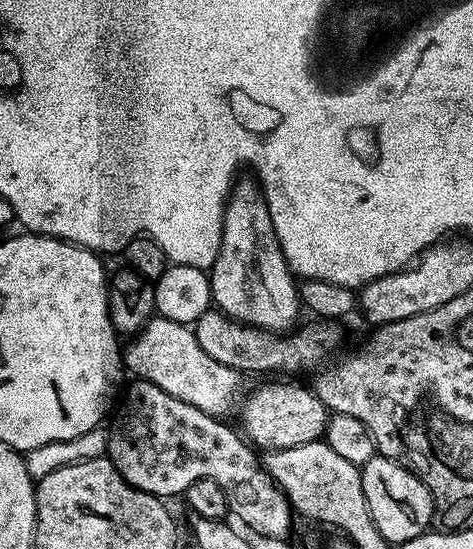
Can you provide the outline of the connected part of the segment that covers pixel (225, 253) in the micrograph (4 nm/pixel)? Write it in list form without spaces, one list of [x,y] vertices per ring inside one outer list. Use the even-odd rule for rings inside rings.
[[[239,178],[234,186],[229,188],[222,244],[218,256],[212,261],[209,277],[213,306],[235,319],[237,323],[244,323],[247,327],[257,327],[267,333],[286,333],[299,322],[297,321],[298,311],[300,312],[299,284],[282,252],[282,243],[274,228],[274,218],[268,213],[264,188],[257,178]]]

